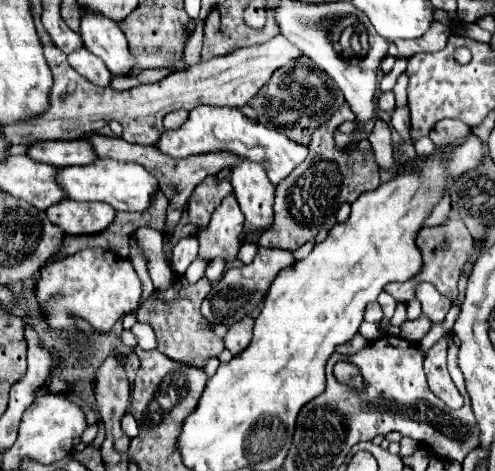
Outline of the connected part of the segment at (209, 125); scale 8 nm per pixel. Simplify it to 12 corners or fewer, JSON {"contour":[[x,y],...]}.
{"contour":[[230,106],[192,108],[154,148],[176,160],[236,152],[282,182],[308,154]]}

